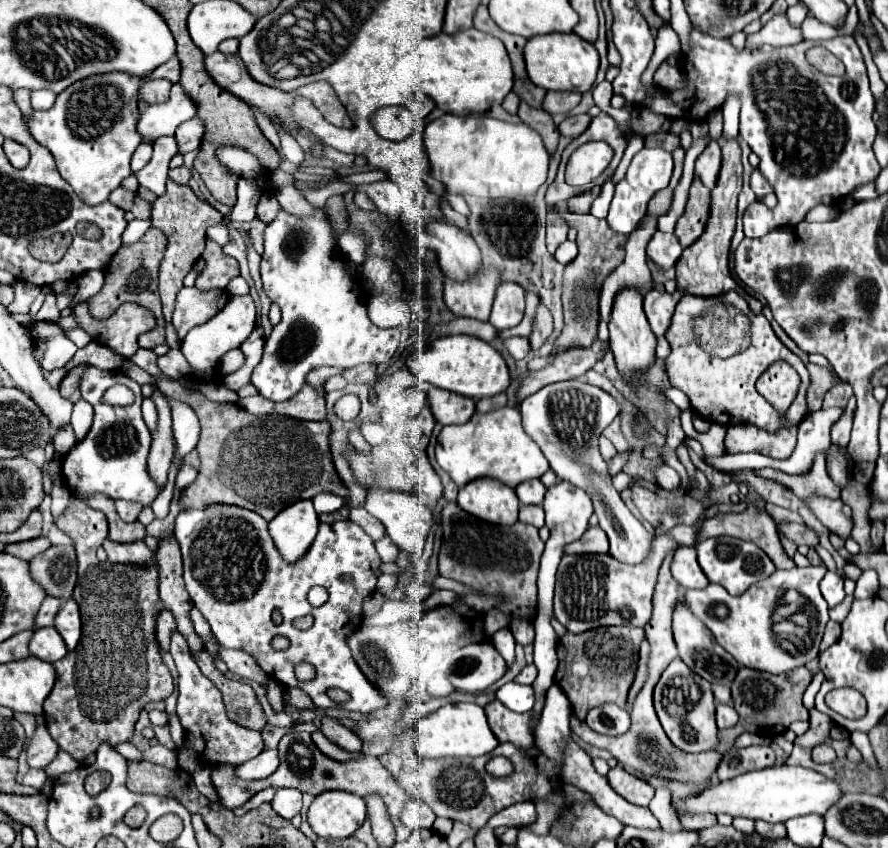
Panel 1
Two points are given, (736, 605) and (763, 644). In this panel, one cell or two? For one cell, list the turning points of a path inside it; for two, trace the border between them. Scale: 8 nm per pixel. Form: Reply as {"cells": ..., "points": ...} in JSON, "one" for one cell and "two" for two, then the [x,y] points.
{"cells":"one","points":[[739,615],[755,628]]}

